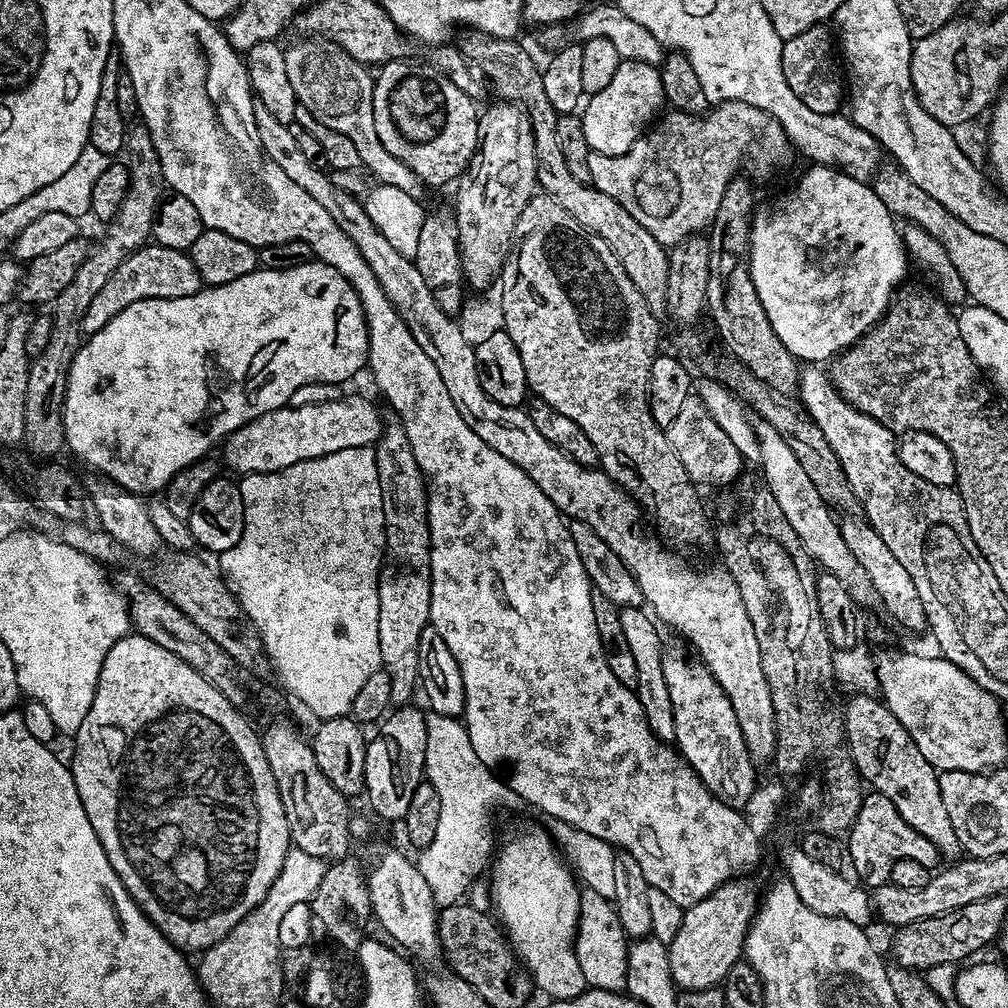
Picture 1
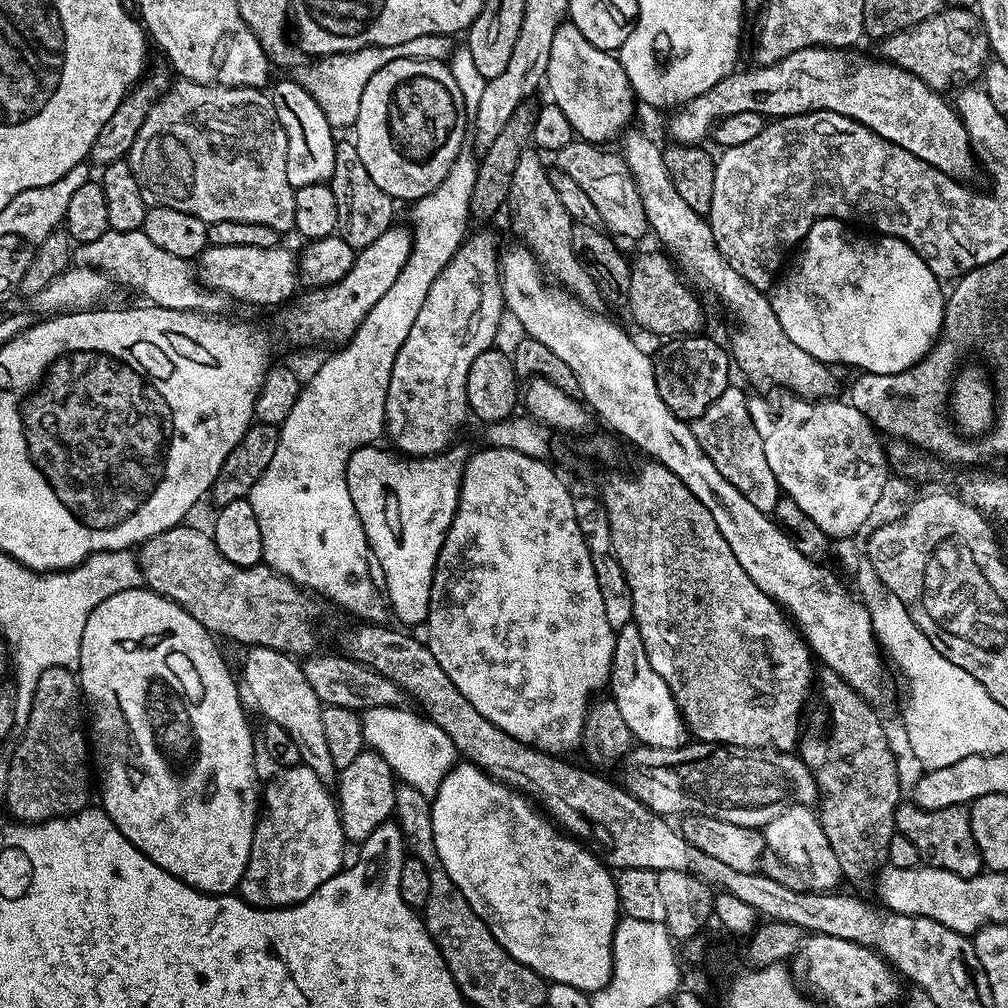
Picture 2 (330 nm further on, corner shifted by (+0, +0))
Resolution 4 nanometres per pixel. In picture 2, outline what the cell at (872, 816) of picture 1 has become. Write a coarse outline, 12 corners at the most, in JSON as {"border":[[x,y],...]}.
{"border":[[901,803],[896,831],[925,865],[981,875],[967,807]]}

